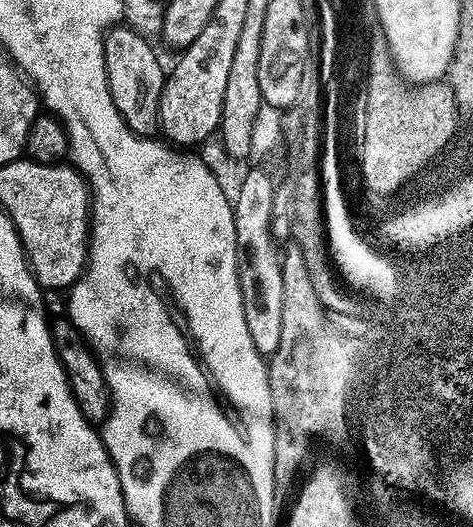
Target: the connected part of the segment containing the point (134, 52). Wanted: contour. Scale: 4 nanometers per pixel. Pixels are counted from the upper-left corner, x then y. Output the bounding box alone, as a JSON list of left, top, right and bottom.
[102,26,167,138]

